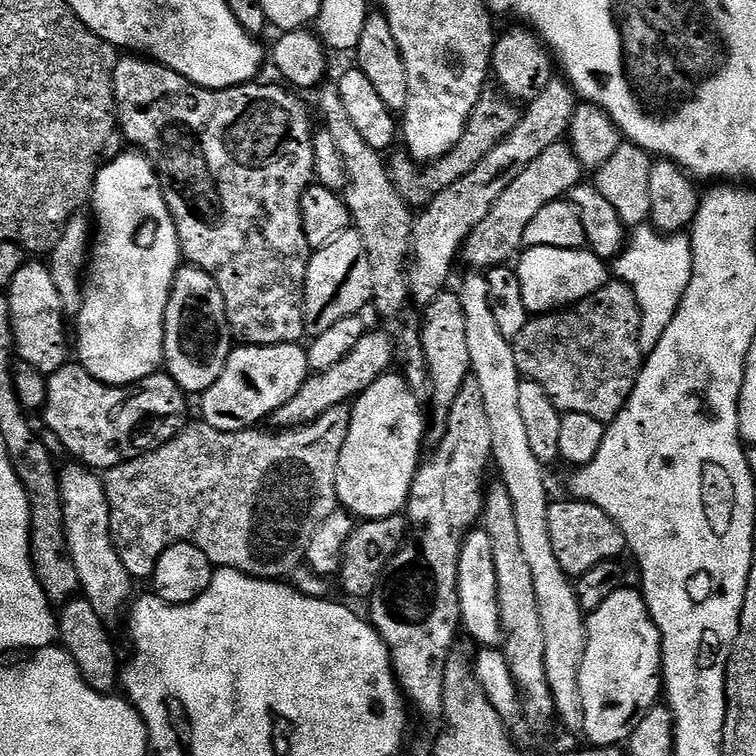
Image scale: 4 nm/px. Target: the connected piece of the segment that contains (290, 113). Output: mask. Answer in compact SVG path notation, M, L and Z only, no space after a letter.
M124 54L117 59L116 69L112 75L114 98L116 99L116 123L119 131L129 140L133 149L147 156L160 179L160 189L166 198L166 206L172 215L176 233L180 239L180 250L183 259L193 268L206 270L214 282L218 282L218 290L222 290L222 298L226 302L226 318L228 330L241 345L250 344L294 344L305 339L304 330L304 283L306 270L312 260L314 249L306 242L306 230L302 226L300 199L302 194L314 183L314 150L312 138L314 125L304 109L304 104L287 87L276 84L260 84L249 82L233 88L203 88L187 80L182 74L170 70L155 60L141 58L136 54Z

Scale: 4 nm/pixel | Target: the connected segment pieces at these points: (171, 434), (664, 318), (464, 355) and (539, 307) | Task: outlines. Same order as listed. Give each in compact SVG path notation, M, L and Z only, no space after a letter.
M69 362L61 366L52 376L47 377L48 389L46 402L42 409L44 424L56 435L56 440L69 452L73 461L79 462L93 470L107 470L123 464L134 456L142 456L170 442L175 436L188 427L189 397L174 382L167 371L155 372L152 376L142 378L137 384L117 386L101 384L78 362Z
M647 223L635 225L624 251L614 261L614 276L634 290L640 307L640 350L645 354L652 352L658 346L658 338L666 334L666 326L670 326L692 277L691 239L684 234L657 232Z
M445 290L443 292L439 292L434 299L430 301L423 309L424 312L424 324L421 323L419 325L420 330L420 341L422 342L422 350L426 354L426 366L428 367L428 384L430 385L430 389L432 388L432 416L430 412L430 420L432 420L436 424L440 424L439 426L447 425L448 423L448 415L450 414L450 406L454 406L454 397L457 396L458 390L462 390L462 386L466 383L466 381L470 378L470 373L472 370L472 363L470 362L470 350L466 346L466 316L462 314L462 302L460 301L459 295L455 291Z
M530 248L519 260L520 264L515 265L515 270L522 282L522 302L526 302L528 311L532 314L554 312L577 304L579 300L585 300L590 294L597 292L610 279L609 265L597 258L591 250Z

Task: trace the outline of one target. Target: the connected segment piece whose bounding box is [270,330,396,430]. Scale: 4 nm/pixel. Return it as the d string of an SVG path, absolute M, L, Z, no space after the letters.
M376 330L365 331L364 336L358 338L358 346L354 346L354 350L350 350L350 354L342 358L342 362L330 366L330 370L325 372L309 375L302 390L298 390L298 394L294 394L294 398L290 398L286 406L278 406L278 410L274 410L270 418L271 427L276 430L301 428L326 414L326 410L339 404L348 404L370 387L378 377L385 375L391 369L388 367L396 360L396 345L391 335L372 331Z

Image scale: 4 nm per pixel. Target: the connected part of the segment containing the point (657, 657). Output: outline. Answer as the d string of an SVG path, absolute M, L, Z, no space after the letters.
M625 586L610 594L610 598L606 598L606 602L602 602L602 606L598 606L598 610L594 610L586 620L588 641L578 670L578 690L583 716L582 733L584 732L585 738L588 739L585 741L597 748L623 745L631 736L636 721L645 712L657 707L662 696L660 631L648 612L643 595L633 588Z

